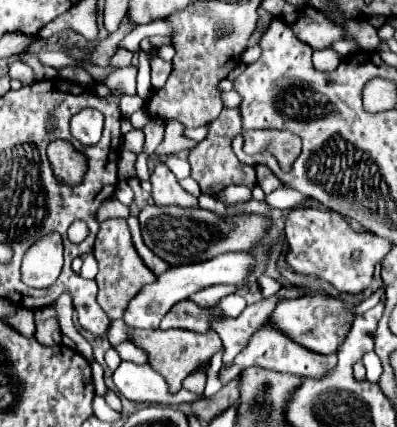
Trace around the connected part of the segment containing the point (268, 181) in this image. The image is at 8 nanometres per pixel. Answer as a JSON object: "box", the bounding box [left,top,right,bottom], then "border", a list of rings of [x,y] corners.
{"box":[256,166,280,194],"border":[[[256,166],[256,174],[258,174],[258,186],[264,190],[264,194],[270,194],[274,188],[280,186],[280,180],[272,174],[268,166]]]}

